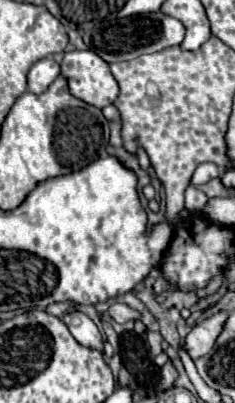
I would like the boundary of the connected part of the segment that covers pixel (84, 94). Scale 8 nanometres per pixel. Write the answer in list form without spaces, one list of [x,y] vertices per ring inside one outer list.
[[[72,50],[72,52],[66,52],[64,60],[62,60],[62,74],[68,80],[70,92],[76,98],[80,98],[86,104],[90,104],[90,106],[104,108],[104,106],[112,104],[116,100],[116,96],[118,96],[118,84],[116,84],[112,72],[110,72],[110,66],[92,50]]]

